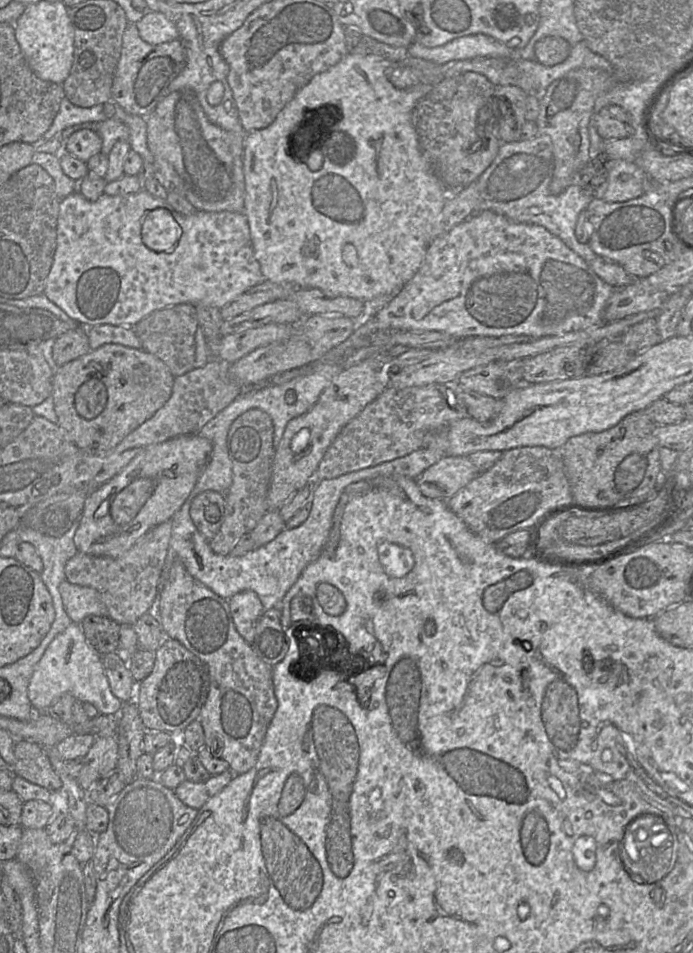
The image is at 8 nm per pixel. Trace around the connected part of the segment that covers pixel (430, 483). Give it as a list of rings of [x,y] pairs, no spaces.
[[[444,456],[422,472],[416,482],[424,496],[448,500],[478,475],[468,456]]]

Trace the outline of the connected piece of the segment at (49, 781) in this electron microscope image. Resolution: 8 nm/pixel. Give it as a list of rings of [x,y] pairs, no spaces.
[[[16,740],[14,756],[14,773],[17,776],[50,792],[62,788],[62,781],[53,769],[43,746],[25,740]]]

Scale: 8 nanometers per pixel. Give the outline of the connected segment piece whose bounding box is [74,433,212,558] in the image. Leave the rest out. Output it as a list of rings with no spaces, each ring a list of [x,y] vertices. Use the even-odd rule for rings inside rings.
[[[199,433],[177,436],[143,449],[118,474],[87,496],[74,536],[77,552],[120,557],[150,529],[171,520],[189,497],[211,453],[211,441]],[[103,502],[108,502],[108,512],[96,518],[95,512]]]

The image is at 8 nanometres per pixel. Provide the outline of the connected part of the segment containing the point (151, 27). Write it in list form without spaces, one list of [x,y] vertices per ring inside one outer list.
[[[148,11],[135,23],[140,37],[149,44],[158,45],[179,38],[175,24],[160,12]]]

